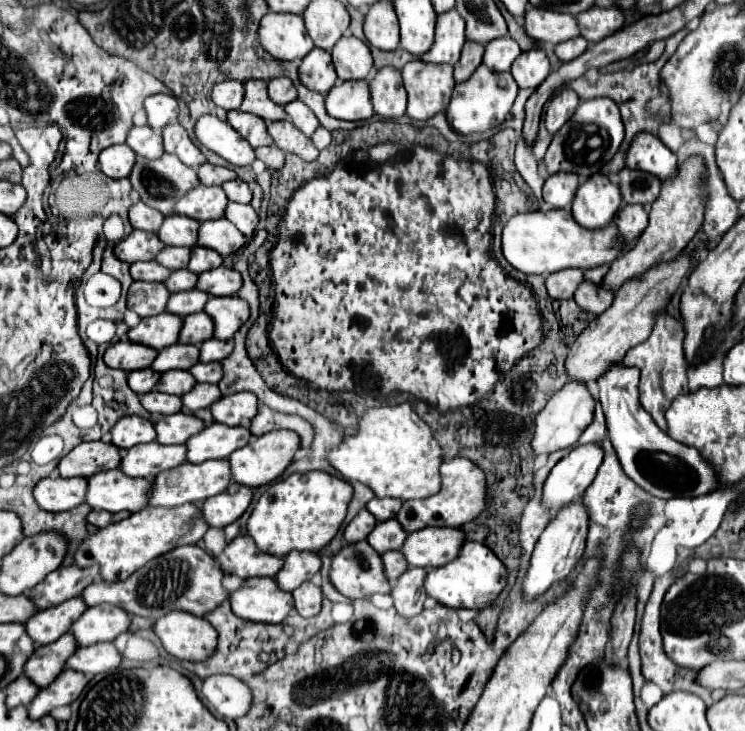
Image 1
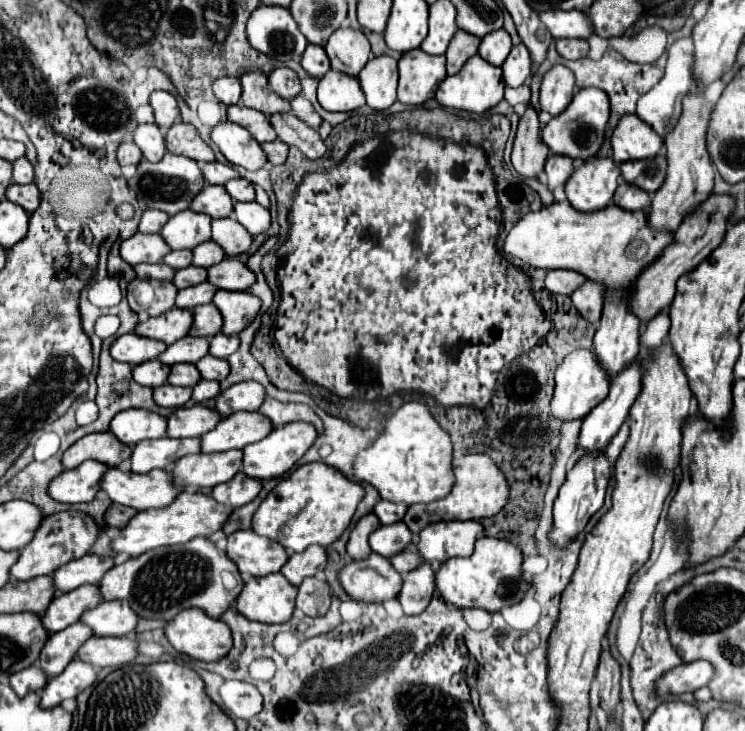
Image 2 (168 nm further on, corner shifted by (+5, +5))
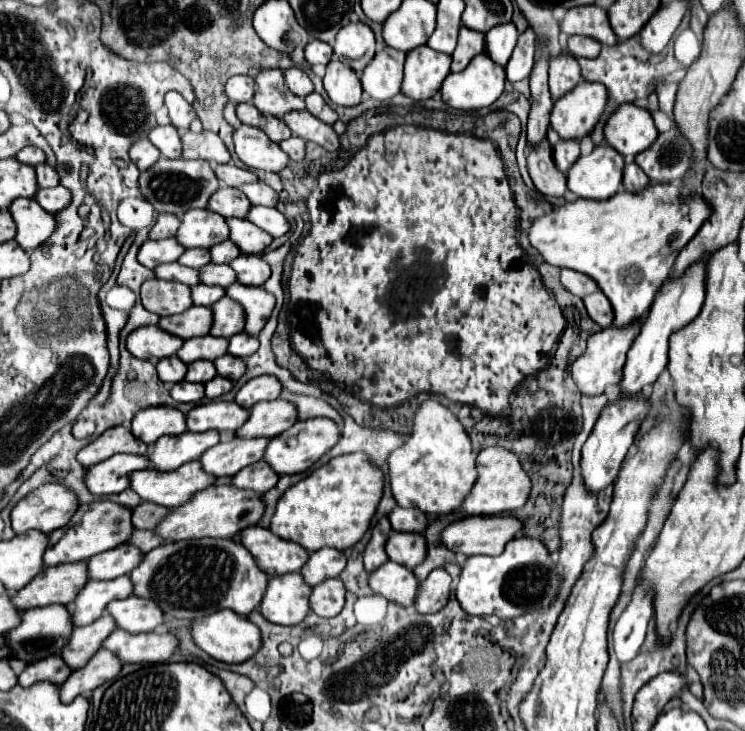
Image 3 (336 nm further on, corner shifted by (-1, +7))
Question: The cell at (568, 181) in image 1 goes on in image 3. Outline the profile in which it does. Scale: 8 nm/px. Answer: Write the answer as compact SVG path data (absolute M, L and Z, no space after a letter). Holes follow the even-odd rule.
M558 141L554 145L554 163L560 173L568 173L568 169L578 161L578 157L580 157L580 143Z

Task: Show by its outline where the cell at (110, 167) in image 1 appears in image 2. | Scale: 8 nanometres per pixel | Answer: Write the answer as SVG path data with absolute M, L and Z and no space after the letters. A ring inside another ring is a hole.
M126 141L118 147L118 163L120 165L138 165L140 161L142 161L142 151L132 141Z

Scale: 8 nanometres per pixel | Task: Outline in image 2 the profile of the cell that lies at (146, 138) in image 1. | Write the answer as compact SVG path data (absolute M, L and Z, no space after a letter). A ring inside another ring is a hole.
M144 123L134 131L134 143L142 149L144 159L148 161L160 161L166 153L164 147L164 135L160 133L156 123Z

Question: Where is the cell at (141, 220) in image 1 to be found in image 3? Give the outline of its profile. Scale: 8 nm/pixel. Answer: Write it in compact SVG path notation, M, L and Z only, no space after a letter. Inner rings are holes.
M160 213L154 227L150 229L150 239L164 239L164 237L174 237L176 229L180 225L180 219L170 213Z

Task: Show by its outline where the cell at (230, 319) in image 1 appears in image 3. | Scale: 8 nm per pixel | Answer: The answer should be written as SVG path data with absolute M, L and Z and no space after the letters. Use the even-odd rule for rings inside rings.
M232 283L230 287L226 287L226 295L242 305L242 309L246 313L244 331L248 335L258 335L258 331L268 321L276 299L262 287L248 287L248 285L240 285L240 283Z

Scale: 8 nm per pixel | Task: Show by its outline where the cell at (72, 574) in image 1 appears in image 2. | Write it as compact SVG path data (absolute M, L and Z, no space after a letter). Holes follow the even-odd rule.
M84 555L82 559L74 559L52 573L54 585L60 593L68 593L86 583L102 581L104 573L114 567L114 557L102 555Z

